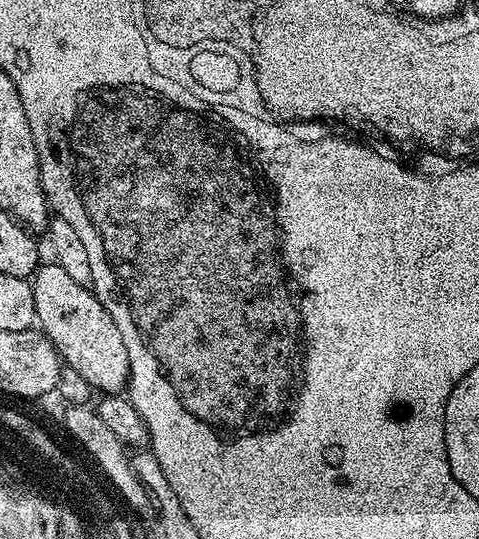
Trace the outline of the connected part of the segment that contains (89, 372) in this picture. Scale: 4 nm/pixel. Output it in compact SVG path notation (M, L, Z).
M54 261L45 262L37 270L31 285L36 323L59 351L61 360L84 377L93 392L123 392L128 385L130 357L126 357L126 344L114 317L98 301L96 292L75 282Z

